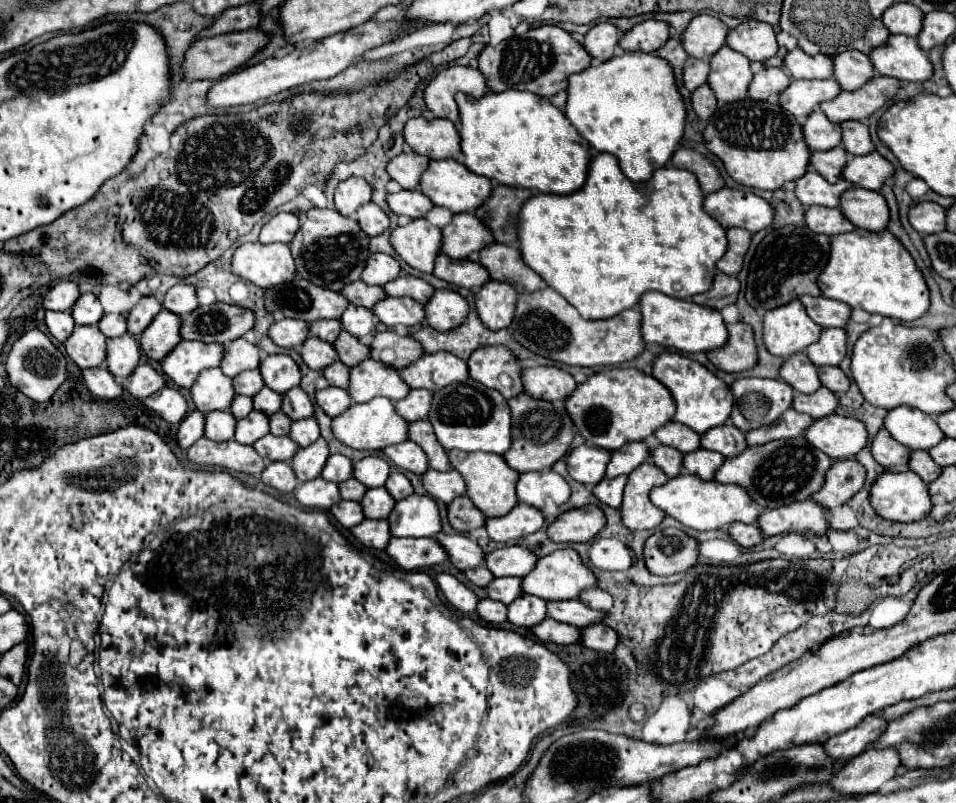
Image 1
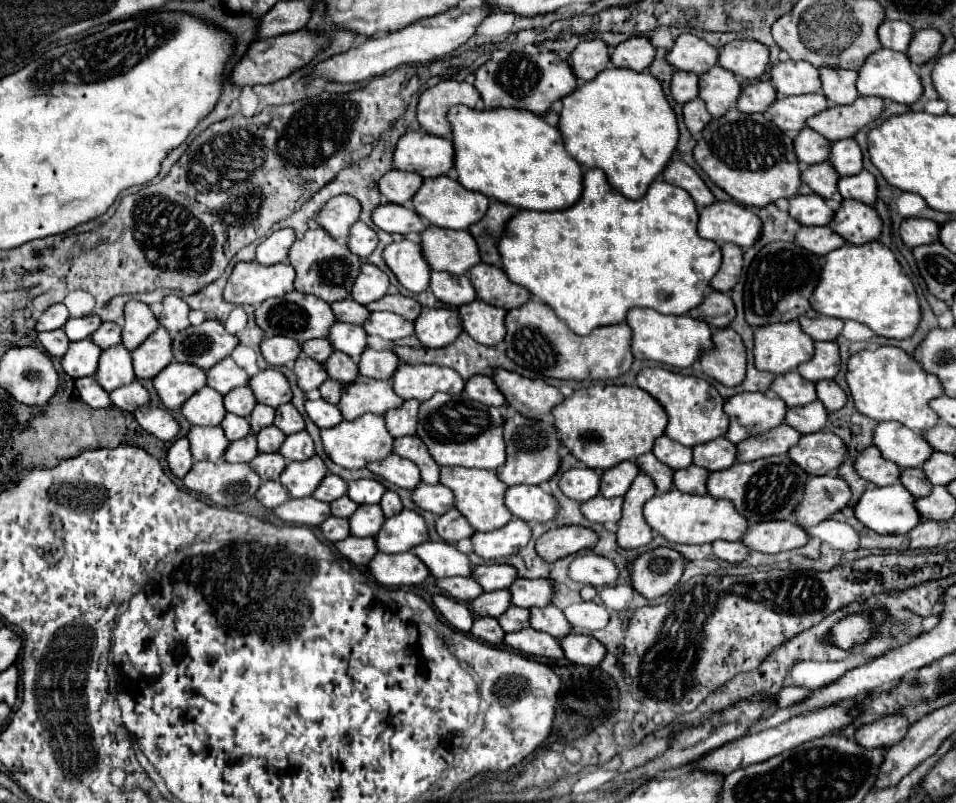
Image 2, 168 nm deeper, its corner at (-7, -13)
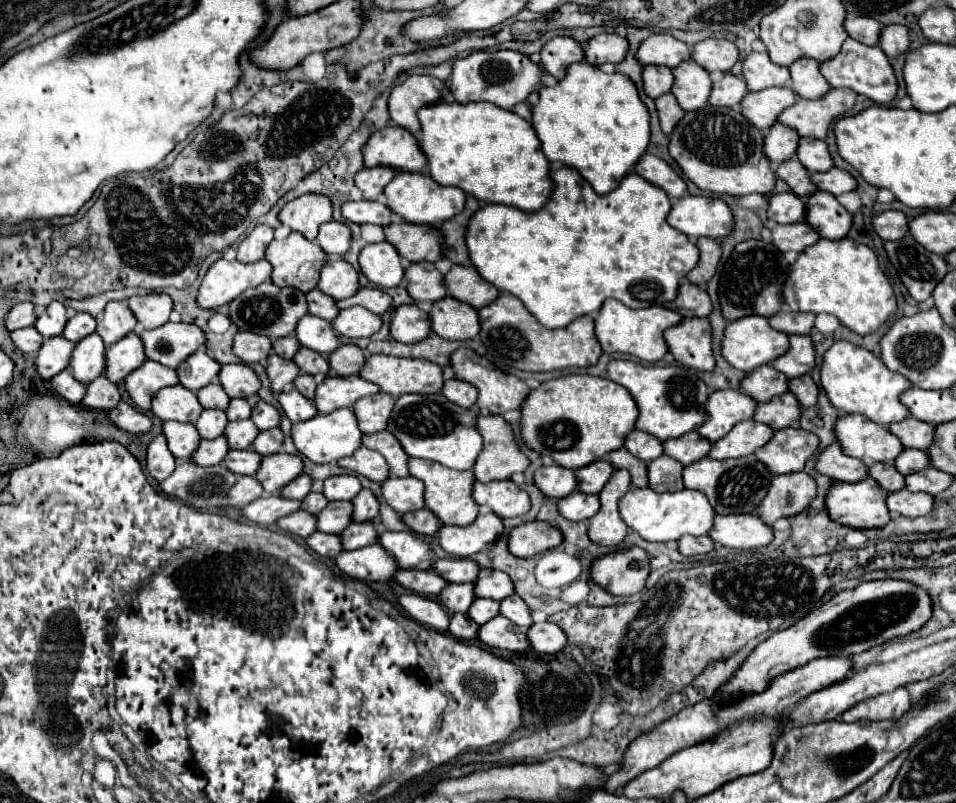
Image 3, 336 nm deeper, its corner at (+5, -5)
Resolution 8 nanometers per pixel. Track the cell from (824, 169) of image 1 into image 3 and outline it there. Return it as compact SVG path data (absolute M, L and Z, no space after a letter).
M786 160L776 168L776 176L782 178L790 190L800 196L800 198L808 198L812 192L816 192L816 186L810 182L808 172L798 164L798 160Z

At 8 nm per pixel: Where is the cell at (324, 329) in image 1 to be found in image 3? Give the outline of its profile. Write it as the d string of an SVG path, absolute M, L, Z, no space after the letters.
M286 336L286 338L274 340L274 342L272 342L272 348L274 348L274 352L276 352L278 356L282 356L282 358L286 358L286 360L292 360L294 354L296 354L296 350L300 348L300 344L298 344L298 340L296 340L294 336Z

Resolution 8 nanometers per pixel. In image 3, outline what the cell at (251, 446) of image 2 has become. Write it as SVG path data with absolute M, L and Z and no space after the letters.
M214 438L214 440L202 440L198 444L198 450L190 456L192 462L198 462L198 466L214 466L220 464L222 458L228 452L226 438Z

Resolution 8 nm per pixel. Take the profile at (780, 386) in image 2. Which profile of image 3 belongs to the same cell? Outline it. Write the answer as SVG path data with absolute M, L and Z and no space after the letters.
M766 364L766 366L758 366L758 370L748 372L740 380L740 388L752 400L762 404L762 402L770 402L770 398L786 392L788 390L786 380L788 380L786 376L782 376L778 370L774 370L770 364Z

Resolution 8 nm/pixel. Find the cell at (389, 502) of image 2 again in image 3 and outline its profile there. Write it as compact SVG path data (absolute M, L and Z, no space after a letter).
M360 490L352 506L352 522L370 522L378 518L378 500L370 490Z

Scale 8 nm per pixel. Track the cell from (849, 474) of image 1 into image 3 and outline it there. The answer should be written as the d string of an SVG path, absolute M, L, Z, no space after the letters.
M806 472L774 476L766 498L756 506L756 514L772 524L778 518L788 518L802 512L816 496L816 482Z

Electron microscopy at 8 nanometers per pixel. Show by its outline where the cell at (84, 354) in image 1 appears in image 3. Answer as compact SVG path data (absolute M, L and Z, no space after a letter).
M54 336L54 338L44 340L42 348L38 350L34 358L36 372L44 380L50 380L52 376L56 376L68 366L72 350L74 350L74 342L68 342L64 336Z

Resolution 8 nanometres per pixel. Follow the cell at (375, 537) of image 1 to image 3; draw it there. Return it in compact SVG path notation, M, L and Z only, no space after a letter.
M314 532L312 536L306 538L306 544L324 558L336 558L342 552L342 544L340 544L340 536L334 534L322 534L322 532Z

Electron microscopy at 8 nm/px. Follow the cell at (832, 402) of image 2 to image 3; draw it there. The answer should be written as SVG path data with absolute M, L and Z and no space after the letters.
M798 376L798 378L788 380L788 390L796 396L802 408L814 406L814 402L818 400L818 386L814 384L810 376Z

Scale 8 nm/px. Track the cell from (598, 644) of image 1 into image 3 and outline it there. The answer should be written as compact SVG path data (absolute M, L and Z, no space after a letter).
M552 622L532 624L526 630L526 638L530 642L530 648L540 654L556 654L566 644L566 634Z

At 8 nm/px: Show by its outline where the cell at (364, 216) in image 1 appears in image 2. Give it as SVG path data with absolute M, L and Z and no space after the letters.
M356 222L350 230L350 238L348 238L348 246L354 254L358 254L360 258L368 258L374 248L378 244L378 234L366 226L364 222Z

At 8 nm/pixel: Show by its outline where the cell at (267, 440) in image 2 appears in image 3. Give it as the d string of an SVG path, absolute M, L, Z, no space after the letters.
M250 418L248 420L230 422L226 426L226 434L224 434L224 438L228 440L228 448L230 450L248 448L256 436L258 436L258 428L254 426L254 422Z

